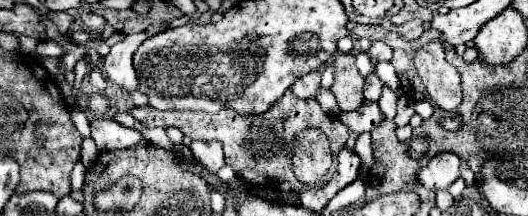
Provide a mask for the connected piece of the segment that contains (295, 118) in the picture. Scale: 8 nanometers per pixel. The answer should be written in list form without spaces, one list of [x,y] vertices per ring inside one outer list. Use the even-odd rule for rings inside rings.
[[[287,90],[287,94],[283,98],[279,98],[277,104],[269,112],[265,112],[261,118],[239,116],[239,114],[233,114],[233,110],[221,110],[217,114],[177,112],[177,110],[159,112],[149,106],[135,108],[131,114],[145,128],[177,126],[191,140],[219,140],[225,148],[225,162],[229,166],[233,166],[237,178],[241,178],[249,184],[273,186],[273,188],[287,190],[287,192],[299,192],[299,186],[305,188],[303,184],[297,182],[291,162],[289,162],[289,146],[293,146],[293,134],[297,134],[297,130],[303,130],[305,126],[323,130],[331,142],[330,148],[334,154],[334,160],[349,138],[349,128],[339,118],[323,112],[321,106],[317,104],[317,100],[313,100],[313,98],[307,98],[307,100],[295,98],[291,94],[291,90]]]

